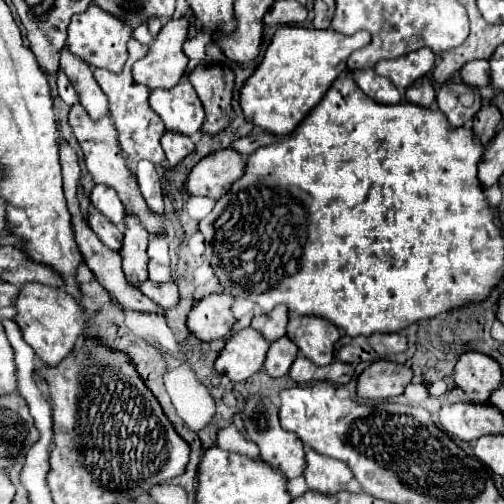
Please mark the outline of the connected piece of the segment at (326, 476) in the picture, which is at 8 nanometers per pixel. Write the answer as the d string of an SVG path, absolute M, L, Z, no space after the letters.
M308 450L304 478L310 490L322 492L322 494L336 494L346 490L352 478L352 470L342 460L328 458L314 450Z

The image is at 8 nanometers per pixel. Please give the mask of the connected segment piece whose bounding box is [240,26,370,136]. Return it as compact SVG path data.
M282 26L276 30L264 60L240 92L240 106L246 120L274 136L290 136L324 98L332 82L346 70L348 56L366 44L370 44L368 32L346 36L332 28L316 30L306 26Z

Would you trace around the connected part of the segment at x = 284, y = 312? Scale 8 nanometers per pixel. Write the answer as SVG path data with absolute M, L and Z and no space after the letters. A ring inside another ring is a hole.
M284 304L276 306L270 312L270 316L262 314L252 320L252 328L260 330L268 342L282 338L286 334L286 324L288 324L288 306L284 306Z

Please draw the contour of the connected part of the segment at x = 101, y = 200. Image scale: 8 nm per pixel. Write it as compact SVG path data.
M96 184L90 192L90 202L94 204L96 210L100 210L112 224L122 222L124 218L124 206L116 194L114 188L110 186L100 186Z

